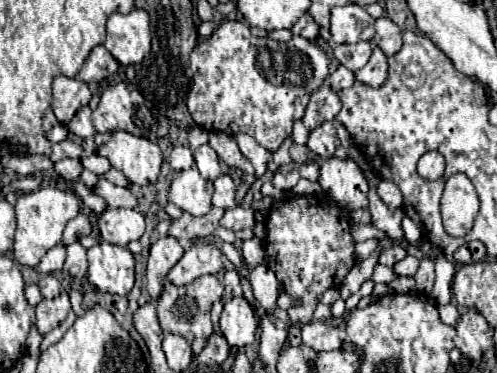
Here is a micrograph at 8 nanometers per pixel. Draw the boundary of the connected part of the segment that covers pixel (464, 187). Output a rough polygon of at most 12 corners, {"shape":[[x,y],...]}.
{"shape":[[464,173],[446,181],[442,221],[450,237],[464,237],[480,201]]}

